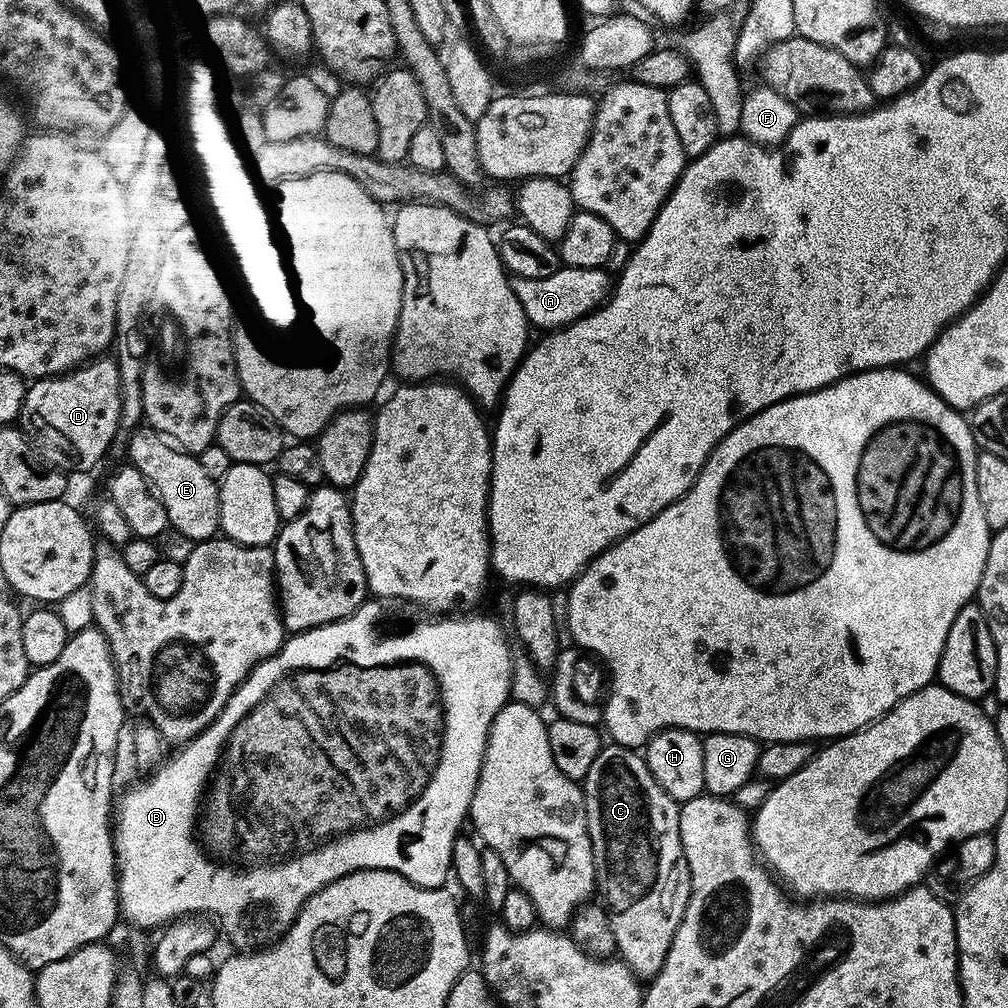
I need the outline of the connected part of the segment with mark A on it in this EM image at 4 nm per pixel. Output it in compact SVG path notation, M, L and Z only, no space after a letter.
M562 266L550 278L515 278L512 280L512 289L526 314L529 325L533 329L544 328L540 330L555 330L565 328L568 324L573 324L578 318L582 318L587 312L593 312L608 299L613 287L614 280L610 275L607 276L604 268L569 268Z

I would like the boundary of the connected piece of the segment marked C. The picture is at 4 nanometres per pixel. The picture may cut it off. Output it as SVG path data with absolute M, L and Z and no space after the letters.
M605 743L598 758L590 766L590 774L582 781L584 809L590 834L590 846L594 850L594 866L599 891L604 891L603 907L614 930L614 942L619 959L627 964L641 981L651 981L666 954L678 926L686 914L691 898L691 878L684 857L682 838L679 837L679 814L681 805L650 774L648 764L639 751L623 748L621 744Z

